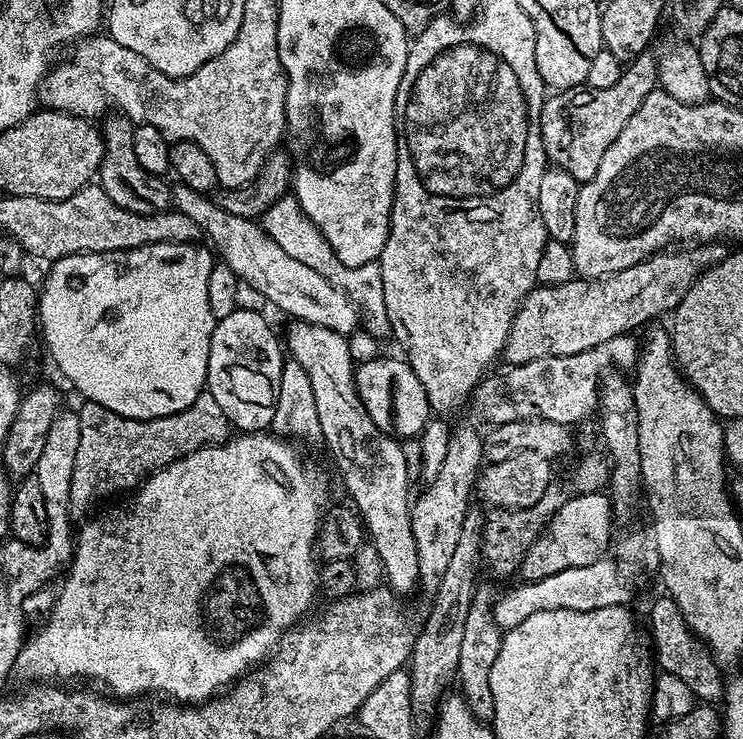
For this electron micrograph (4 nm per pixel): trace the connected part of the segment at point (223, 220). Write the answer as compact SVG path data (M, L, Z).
M177 183L175 187L171 189L175 211L186 214L190 222L198 225L212 239L211 247L223 264L230 266L230 270L234 270L234 274L241 281L249 283L259 293L264 294L272 308L281 308L288 318L302 319L308 324L317 324L343 336L357 331L362 316L356 303L343 290L335 288L329 280L322 278L318 270L286 254L278 246L278 242L265 234L256 220L238 218L238 214L222 210L215 199L209 198L203 192L190 190L185 184Z

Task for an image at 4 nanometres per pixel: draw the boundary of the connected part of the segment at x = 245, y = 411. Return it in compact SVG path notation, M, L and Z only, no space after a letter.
M237 308L217 320L210 338L208 383L206 391L222 406L228 423L241 433L262 432L271 429L278 394L282 386L282 366L286 359L282 340L268 325L265 313Z

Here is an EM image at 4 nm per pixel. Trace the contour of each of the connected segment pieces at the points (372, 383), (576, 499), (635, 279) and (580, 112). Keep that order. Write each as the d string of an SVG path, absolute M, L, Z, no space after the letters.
M381 354L370 362L356 364L356 389L362 398L362 406L366 406L366 414L374 418L374 426L390 436L416 438L424 431L434 410L426 398L426 386L418 382L418 374L414 374L407 359L399 359Z
M603 491L569 495L563 506L552 515L552 520L534 542L534 546L526 550L519 575L524 580L537 580L550 578L550 574L558 574L558 570L590 566L590 562L601 559L607 553L604 552L607 548L609 551L614 540L612 523L612 502Z
M700 242L695 245L696 248L693 252L676 252L680 250L661 250L656 253L655 256L648 256L642 262L638 262L634 266L630 266L626 270L616 272L613 276L609 276L599 282L595 280L586 280L583 278L577 278L566 282L562 286L537 286L529 292L527 298L520 304L520 309L514 314L512 319L512 325L510 326L510 332L504 343L504 351L502 353L503 359L508 359L509 365L525 364L526 362L534 362L538 358L554 358L555 356L573 356L574 354L582 354L586 350L590 350L594 346L598 346L602 342L610 342L610 338L615 336L627 336L635 333L635 328L643 329L645 326L651 325L655 316L660 316L671 313L677 306L678 302L682 302L682 298L686 298L686 294L692 288L692 284L696 281L696 277L700 275L701 271L705 268L712 267L713 264L717 264L718 261L724 259L726 255L726 248L723 248L723 243L720 242Z
M649 50L637 56L621 71L614 86L606 90L581 86L566 88L549 95L542 106L540 129L544 152L555 167L566 170L584 184L594 174L598 174L598 165L602 163L602 154L610 150L610 142L622 134L622 126L630 122L634 110L642 106L646 94L658 88L658 56Z

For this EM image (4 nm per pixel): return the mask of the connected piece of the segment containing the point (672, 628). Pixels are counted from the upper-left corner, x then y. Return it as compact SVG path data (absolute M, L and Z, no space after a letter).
M660 594L653 602L652 609L648 612L648 624L652 627L651 643L654 645L655 663L663 671L682 678L682 682L686 682L686 686L690 686L690 690L696 695L697 701L719 701L726 691L726 676L720 673L721 665L708 651L704 641L693 636L692 629L684 621L682 610L673 602L671 596Z

